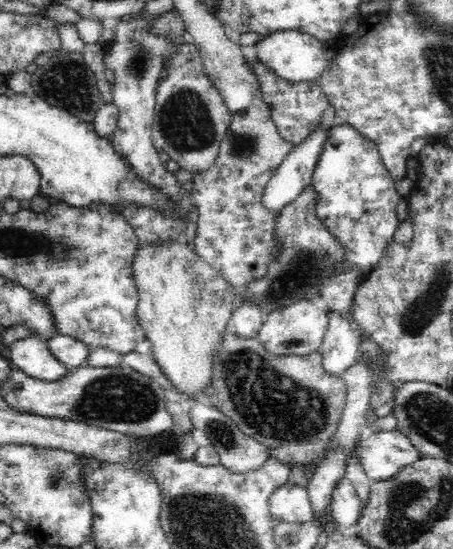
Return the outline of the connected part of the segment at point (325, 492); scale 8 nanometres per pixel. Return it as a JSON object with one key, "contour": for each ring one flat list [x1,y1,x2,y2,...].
{"contour":[[335,447,322,461,323,463,313,471,313,477,306,488,312,504,313,518,326,523,327,520,331,520,329,513,333,489,345,476,345,451,341,447]]}

